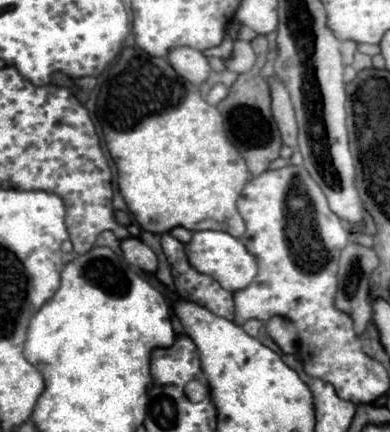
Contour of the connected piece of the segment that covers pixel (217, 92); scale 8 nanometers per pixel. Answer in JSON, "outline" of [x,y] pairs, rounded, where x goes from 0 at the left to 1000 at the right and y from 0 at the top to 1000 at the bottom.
{"outline":[[[551,194],[551,199],[536,208],[536,218],[531,218],[531,236],[536,236],[536,241],[562,241],[577,222],[582,222],[582,199]]]}

